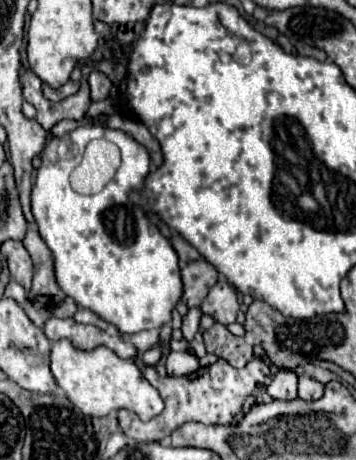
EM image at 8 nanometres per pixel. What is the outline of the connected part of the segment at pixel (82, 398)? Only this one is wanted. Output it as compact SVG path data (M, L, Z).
M57 340L51 346L51 374L67 400L75 404L85 416L107 416L113 410L133 410L143 422L155 418L163 410L159 392L143 378L133 360L119 358L113 350L97 346L93 350L79 350L69 340Z

